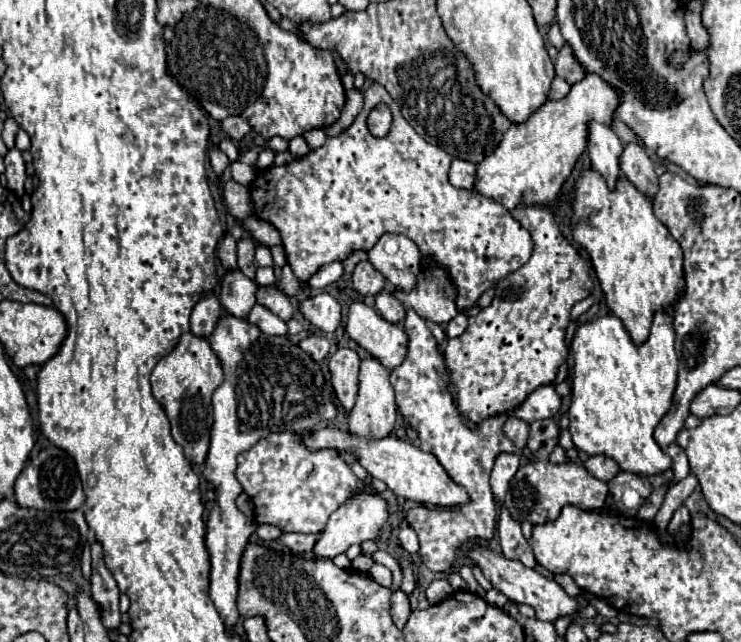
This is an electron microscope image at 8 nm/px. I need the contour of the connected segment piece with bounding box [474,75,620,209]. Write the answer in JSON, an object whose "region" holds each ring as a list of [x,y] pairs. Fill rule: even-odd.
{"region":[[[586,75],[580,83],[574,83],[570,93],[564,99],[558,101],[548,101],[540,111],[536,111],[526,123],[512,125],[506,133],[500,145],[492,155],[488,155],[480,165],[478,165],[478,179],[476,179],[476,191],[492,197],[500,203],[504,203],[506,209],[514,209],[518,205],[554,205],[556,195],[562,189],[562,183],[570,177],[578,157],[584,153],[588,145],[588,123],[598,121],[610,127],[614,119],[614,111],[620,105],[620,93],[600,75]]]}

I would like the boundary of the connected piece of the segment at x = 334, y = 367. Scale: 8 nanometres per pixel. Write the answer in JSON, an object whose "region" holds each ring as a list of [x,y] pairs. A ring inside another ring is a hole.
{"region":[[[338,349],[330,359],[330,375],[332,375],[332,387],[334,393],[344,407],[346,413],[354,407],[356,395],[358,395],[358,367],[360,357],[352,349]]]}

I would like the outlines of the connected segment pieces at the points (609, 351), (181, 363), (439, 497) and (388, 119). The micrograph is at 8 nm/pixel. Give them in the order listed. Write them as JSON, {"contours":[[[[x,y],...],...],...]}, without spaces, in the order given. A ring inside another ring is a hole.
{"contours":[[[[660,311],[654,317],[650,337],[644,345],[636,347],[630,341],[628,331],[622,321],[614,315],[598,317],[590,323],[584,323],[576,329],[572,339],[572,403],[570,403],[570,435],[576,449],[586,455],[606,455],[612,457],[622,471],[636,475],[660,475],[672,467],[672,459],[654,439],[654,429],[660,419],[668,413],[672,405],[672,395],[676,389],[676,369],[678,357],[674,351],[674,325],[672,317],[666,311]]],[[[192,333],[182,335],[174,351],[158,361],[150,381],[152,381],[154,397],[164,407],[170,419],[174,441],[182,445],[190,465],[202,465],[206,461],[210,429],[212,429],[212,393],[224,381],[222,365],[216,353],[212,351],[208,339],[196,337]]],[[[324,427],[324,429],[312,431],[306,437],[306,445],[312,451],[330,447],[330,449],[354,453],[358,463],[370,473],[370,477],[384,481],[396,493],[396,497],[410,499],[416,503],[442,505],[442,507],[456,507],[456,505],[468,503],[468,493],[464,491],[464,487],[460,487],[448,477],[448,473],[444,471],[444,467],[432,453],[424,453],[420,447],[414,447],[412,443],[398,439],[396,435],[390,435],[380,441],[372,441],[372,439],[368,441],[368,439],[354,437],[352,433],[334,429],[334,427]]],[[[382,103],[376,106],[368,116],[367,125],[372,135],[384,137],[392,125],[392,113],[390,113],[388,105]]]]}

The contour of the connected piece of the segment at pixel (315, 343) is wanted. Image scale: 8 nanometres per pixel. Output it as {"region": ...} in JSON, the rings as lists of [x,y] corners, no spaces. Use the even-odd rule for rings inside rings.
{"region":[[[310,335],[310,337],[304,337],[300,343],[300,349],[304,353],[308,353],[312,359],[316,359],[316,363],[320,363],[326,355],[328,355],[328,341],[324,337],[318,337],[318,335]]]}

